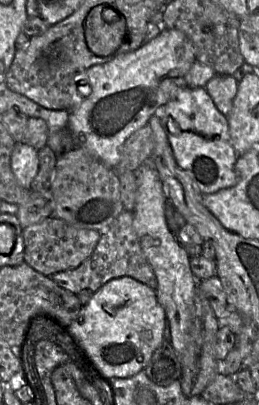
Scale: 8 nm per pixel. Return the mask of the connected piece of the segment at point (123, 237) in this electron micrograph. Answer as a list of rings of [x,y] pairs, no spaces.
[[[123,209],[107,230],[100,232],[101,237],[93,253],[78,267],[53,274],[52,280],[60,287],[75,294],[83,289],[96,292],[108,281],[123,276],[134,278],[156,290],[156,276],[142,251],[133,227],[133,212]]]

